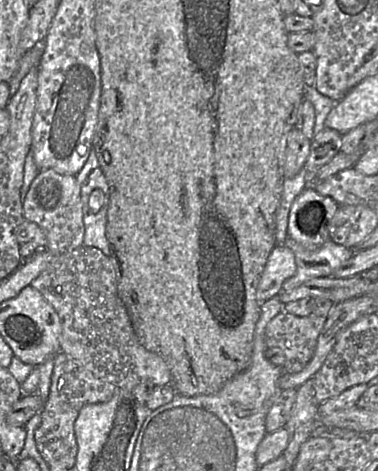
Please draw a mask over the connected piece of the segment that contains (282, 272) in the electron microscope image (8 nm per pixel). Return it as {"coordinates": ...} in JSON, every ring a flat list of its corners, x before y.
{"coordinates":[[276,244,268,256,264,270,256,289,258,303,277,296,282,290,282,283,292,277,296,271,295,257,285,244]]}

